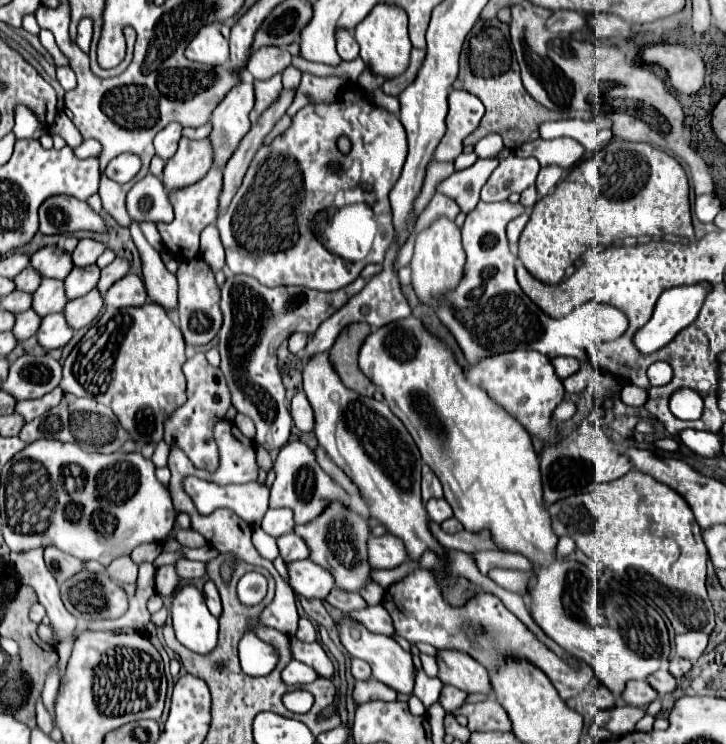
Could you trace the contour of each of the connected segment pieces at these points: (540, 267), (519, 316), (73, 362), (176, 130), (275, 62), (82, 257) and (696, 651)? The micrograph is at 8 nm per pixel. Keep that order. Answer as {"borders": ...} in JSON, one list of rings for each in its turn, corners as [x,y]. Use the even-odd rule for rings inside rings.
{"borders":[[[[613,138],[613,142],[595,152],[593,158],[579,162],[561,180],[555,190],[533,206],[531,218],[519,238],[519,258],[523,266],[541,282],[557,284],[563,280],[565,270],[591,246],[609,246],[627,236],[683,236],[693,238],[691,204],[689,204],[689,180],[683,166],[663,150],[651,144],[625,142]]],[[[479,202],[475,210],[467,214],[461,228],[463,248],[467,252],[465,274],[459,286],[449,292],[447,302],[439,306],[439,320],[455,336],[463,356],[475,364],[483,356],[509,352],[509,350],[537,350],[549,358],[573,356],[587,360],[587,348],[601,340],[615,340],[627,328],[623,312],[609,304],[585,302],[565,318],[547,316],[537,304],[525,296],[515,278],[515,260],[505,236],[505,226],[523,214],[525,208],[517,202]]],[[[145,304],[137,308],[105,308],[101,318],[89,328],[89,332],[79,340],[63,364],[61,388],[69,394],[91,394],[97,402],[113,410],[121,426],[129,432],[133,442],[161,442],[165,420],[171,416],[187,398],[187,384],[183,376],[185,364],[185,342],[181,330],[169,318],[169,314],[159,304]]],[[[171,122],[169,126],[165,126],[157,136],[155,136],[155,152],[159,158],[169,160],[175,152],[177,152],[177,142],[181,138],[181,130],[183,126],[177,122]]],[[[261,46],[249,58],[247,70],[255,80],[269,80],[275,74],[281,74],[291,64],[291,54],[287,48],[277,46]]],[[[85,238],[79,242],[79,246],[75,248],[75,252],[71,254],[73,256],[73,264],[75,266],[87,266],[87,264],[95,264],[95,260],[107,250],[107,246],[99,240],[91,240],[91,238]]],[[[685,632],[685,634],[677,634],[675,636],[677,656],[687,658],[691,662],[695,662],[703,654],[705,646],[707,646],[705,632]]]]}

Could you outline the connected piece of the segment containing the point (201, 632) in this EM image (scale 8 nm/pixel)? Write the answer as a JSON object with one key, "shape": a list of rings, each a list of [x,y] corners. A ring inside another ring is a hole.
{"shape":[[[181,586],[171,604],[177,640],[197,654],[209,654],[217,646],[219,622],[205,606],[203,594],[193,586]]]}

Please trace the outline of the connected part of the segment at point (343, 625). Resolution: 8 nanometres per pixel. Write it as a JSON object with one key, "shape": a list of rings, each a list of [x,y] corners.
{"shape":[[[343,616],[337,624],[339,630],[339,638],[341,644],[345,646],[345,650],[353,656],[353,658],[361,658],[365,662],[369,662],[371,670],[373,670],[373,678],[377,678],[379,682],[387,684],[389,688],[403,692],[403,694],[411,694],[413,692],[413,684],[415,684],[415,666],[411,660],[411,654],[405,652],[393,638],[381,636],[381,634],[373,634],[369,632],[363,624],[357,624],[357,620],[353,620],[351,616]]]}

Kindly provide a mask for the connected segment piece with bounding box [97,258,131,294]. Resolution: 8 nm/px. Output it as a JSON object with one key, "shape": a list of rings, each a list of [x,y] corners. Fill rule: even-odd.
{"shape":[[[115,258],[109,266],[105,266],[101,270],[101,280],[97,284],[97,288],[105,294],[109,290],[109,286],[113,286],[113,282],[121,280],[123,276],[127,276],[131,270],[131,262],[125,260],[125,258]]]}

